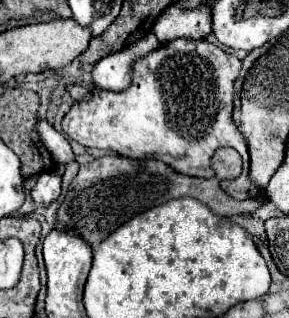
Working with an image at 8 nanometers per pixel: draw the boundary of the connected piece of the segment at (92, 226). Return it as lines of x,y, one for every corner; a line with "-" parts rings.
108,154
92,160
86,166
80,166
78,176
70,184
66,200
58,210
58,220
66,228
78,230
84,236
84,240
90,246
94,246
102,242
108,234
112,234
118,226
128,222
134,214
140,214
144,210
150,210
152,206
158,206
158,188
160,188
160,204
180,196
192,196
208,204
208,208
214,210
218,216
252,214
264,204
258,200
236,202
234,198
228,198
228,194
222,192
218,178
212,178
212,180
190,178
174,172
170,166
166,166
160,160
130,160
124,156

